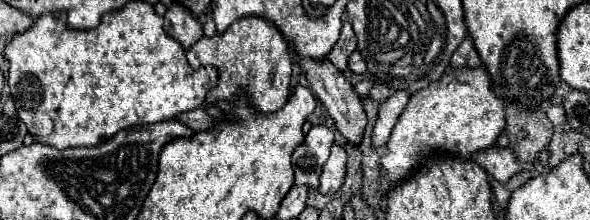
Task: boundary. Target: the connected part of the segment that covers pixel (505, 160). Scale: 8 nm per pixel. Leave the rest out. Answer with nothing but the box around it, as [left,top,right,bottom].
[471,148,533,182]

